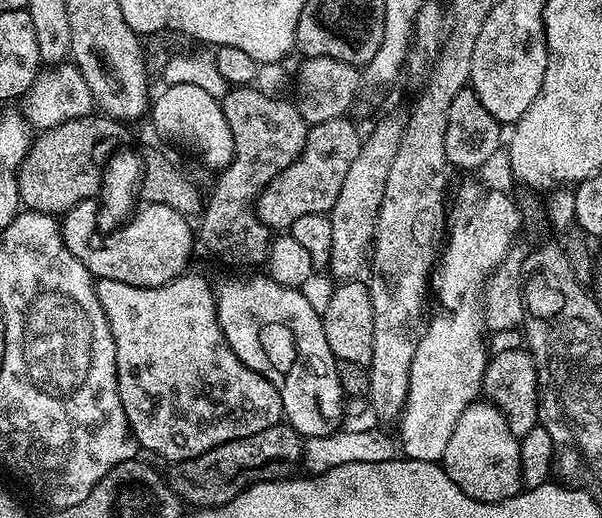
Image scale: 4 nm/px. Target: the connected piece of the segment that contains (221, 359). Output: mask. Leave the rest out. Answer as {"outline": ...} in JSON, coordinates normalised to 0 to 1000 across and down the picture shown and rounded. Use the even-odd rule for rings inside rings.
{"outline":[[[307,527],[296,539],[287,539],[284,546],[272,546],[266,554],[231,554],[229,550],[209,550],[203,542],[183,542],[168,539],[158,548],[159,571],[169,589],[173,608],[179,614],[183,643],[189,651],[193,668],[193,749],[203,774],[203,790],[213,807],[213,830],[226,846],[228,857],[239,863],[252,878],[261,878],[266,886],[279,886],[281,896],[301,894],[316,882],[329,882],[375,851],[389,851],[402,844],[415,844],[422,836],[435,836],[442,828],[460,822],[467,815],[472,799],[472,784],[462,766],[462,751],[442,728],[422,720],[404,701],[399,691],[387,681],[375,651],[365,633],[365,620],[359,610],[359,573],[354,548],[346,548],[342,541],[331,539],[326,531]]]}

